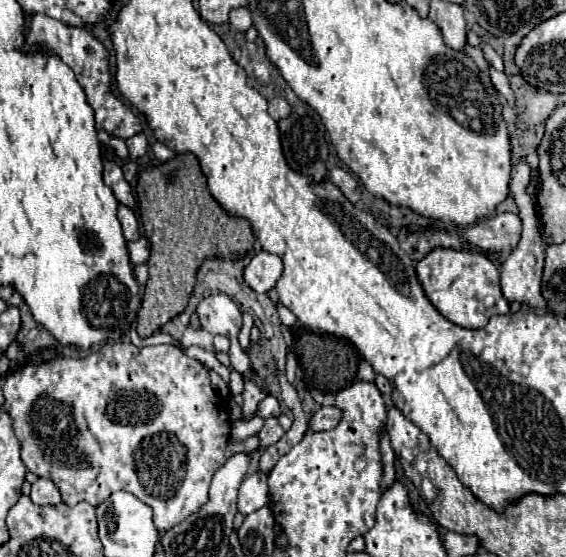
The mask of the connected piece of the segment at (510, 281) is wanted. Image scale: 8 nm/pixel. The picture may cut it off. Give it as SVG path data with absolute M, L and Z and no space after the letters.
M521 160L515 170L513 170L513 178L511 178L511 196L515 198L517 206L519 206L519 216L523 220L523 234L519 240L519 246L509 254L509 258L503 262L501 266L501 290L503 296L509 302L525 302L535 310L545 310L547 308L547 300L541 296L541 274L543 274L543 254L545 254L545 246L541 240L541 222L539 218L538 206L535 194L527 192L527 184L531 180L531 170L525 164L525 160Z

